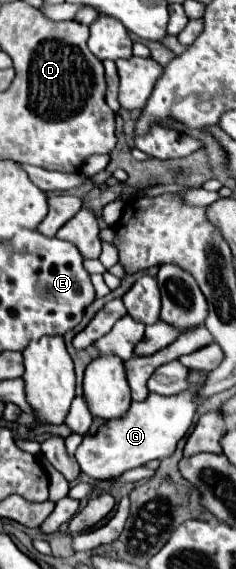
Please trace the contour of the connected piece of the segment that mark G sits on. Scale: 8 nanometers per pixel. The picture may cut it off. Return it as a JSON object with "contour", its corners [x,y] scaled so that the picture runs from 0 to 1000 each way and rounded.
{"contour":[[[805,650],[797,668],[805,682],[788,682],[771,692],[737,696],[678,696],[636,689],[619,703],[559,707],[542,728],[508,738],[458,738],[441,742],[398,766],[364,763],[347,780],[322,791],[322,812],[339,815],[339,826],[373,833],[390,844],[475,844],[508,837],[525,826],[585,822],[653,805],[703,805],[737,798],[754,773],[797,759],[814,749],[814,735],[856,707],[856,696],[839,685],[864,678],[881,664],[881,654],[856,650]]]}

